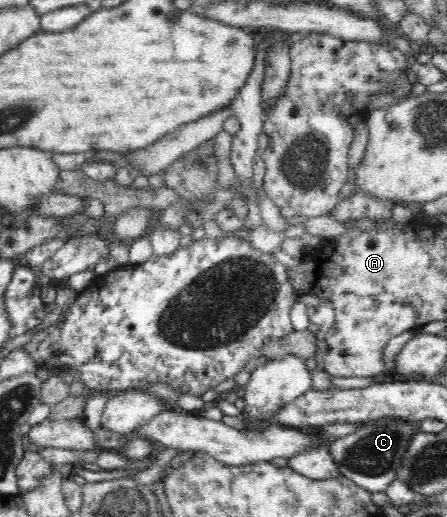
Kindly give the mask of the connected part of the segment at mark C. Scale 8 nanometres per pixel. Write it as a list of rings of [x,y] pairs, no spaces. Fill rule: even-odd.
[[[399,419],[368,421],[357,432],[330,443],[328,450],[342,476],[351,479],[370,493],[386,492],[386,487],[395,479],[402,457],[410,445],[411,437],[418,431],[420,428],[416,422]]]

